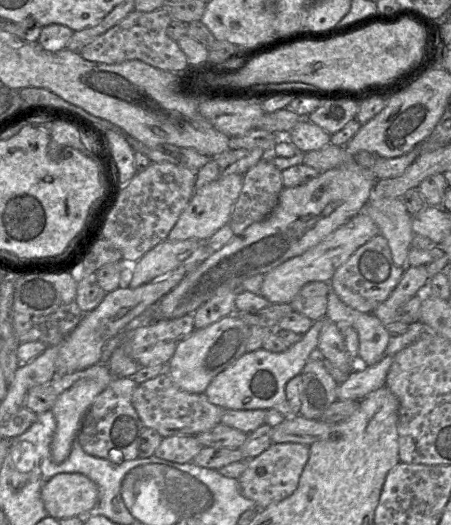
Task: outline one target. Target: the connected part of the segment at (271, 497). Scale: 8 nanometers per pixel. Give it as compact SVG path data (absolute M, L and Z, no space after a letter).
M272 443L260 455L247 460L247 468L237 479L241 494L264 509L289 497L297 489L300 476L309 459L309 446L299 443Z

